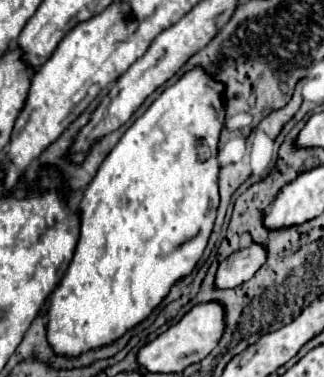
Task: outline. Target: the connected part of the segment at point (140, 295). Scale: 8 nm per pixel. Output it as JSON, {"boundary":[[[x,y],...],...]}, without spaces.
{"boundary":[[[196,67],[192,71],[188,71],[178,83],[170,85],[148,109],[142,117],[138,117],[128,131],[120,137],[120,141],[116,143],[116,147],[108,153],[108,157],[102,161],[96,177],[90,181],[90,185],[86,187],[86,191],[82,193],[82,199],[78,203],[78,215],[80,215],[80,239],[76,245],[76,253],[74,259],[66,271],[66,275],[62,277],[62,281],[58,283],[58,287],[50,293],[50,297],[46,299],[46,339],[54,351],[54,355],[64,355],[64,357],[78,357],[86,351],[104,347],[114,343],[116,339],[120,339],[126,331],[130,331],[132,327],[136,327],[138,323],[142,323],[162,301],[164,297],[170,293],[172,285],[180,279],[184,279],[186,275],[192,273],[192,269],[196,267],[196,263],[200,261],[204,247],[208,243],[208,237],[212,233],[214,227],[214,219],[216,219],[216,209],[218,209],[218,135],[222,131],[224,125],[224,101],[222,101],[222,93],[224,93],[224,85],[212,81],[204,69]]]}

